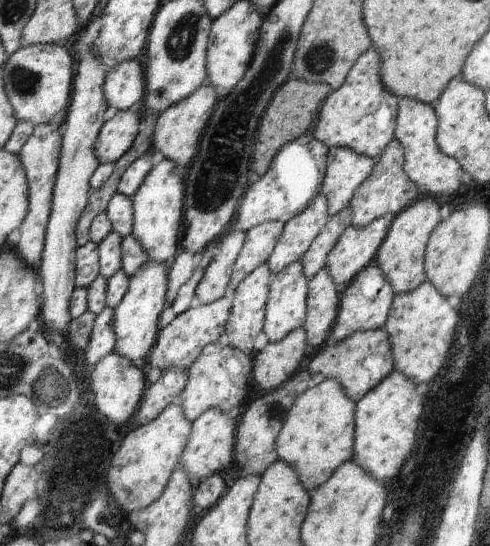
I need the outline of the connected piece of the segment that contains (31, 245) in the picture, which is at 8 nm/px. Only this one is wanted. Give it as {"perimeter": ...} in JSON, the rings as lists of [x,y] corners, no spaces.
{"perimeter":[[[40,124],[35,126],[34,134],[28,139],[24,148],[18,154],[22,161],[22,166],[28,176],[28,216],[20,226],[20,238],[17,249],[28,263],[30,268],[36,268],[42,263],[43,252],[46,248],[45,235],[47,234],[48,222],[52,214],[52,202],[56,180],[59,174],[60,156],[62,156],[63,126],[58,124]]]}

